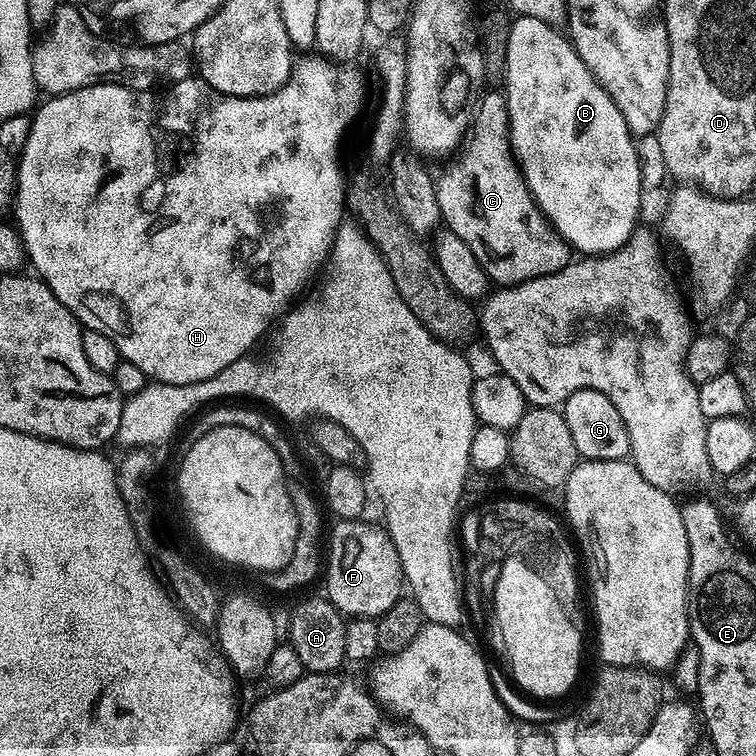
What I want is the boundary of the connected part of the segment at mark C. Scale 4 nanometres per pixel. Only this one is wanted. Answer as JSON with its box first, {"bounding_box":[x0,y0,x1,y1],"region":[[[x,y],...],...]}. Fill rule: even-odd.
{"bounding_box":[436,90,573,286],"region":[[[496,90],[481,95],[478,119],[471,125],[463,150],[436,180],[440,219],[447,231],[458,234],[470,246],[489,281],[496,286],[515,286],[565,268],[573,259],[573,249],[536,205],[512,154],[507,95]]]}

